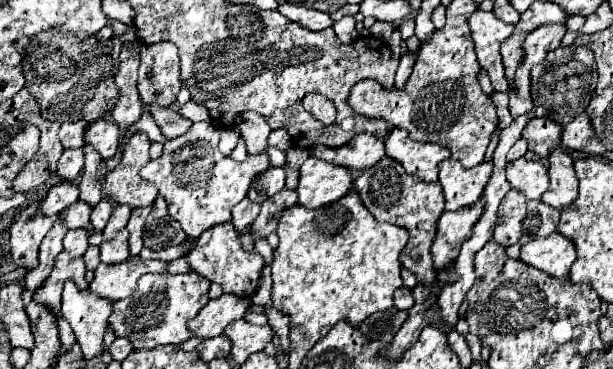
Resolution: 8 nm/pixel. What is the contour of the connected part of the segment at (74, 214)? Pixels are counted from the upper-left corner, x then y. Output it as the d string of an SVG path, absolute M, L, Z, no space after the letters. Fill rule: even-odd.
M78 200L76 204L70 204L70 208L66 208L62 214L60 214L60 218L62 218L62 224L66 224L68 228L80 228L80 226L84 226L88 232L92 232L94 228L90 226L90 206L86 204L86 202L82 202L82 200Z

